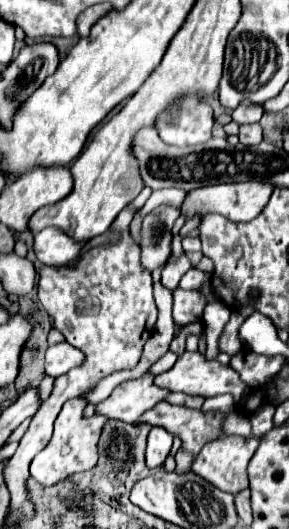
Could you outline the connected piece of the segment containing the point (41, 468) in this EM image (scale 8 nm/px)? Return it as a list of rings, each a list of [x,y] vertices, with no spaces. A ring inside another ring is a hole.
[[[73,398],[62,407],[57,420],[55,420],[55,432],[51,442],[33,458],[31,462],[31,476],[43,484],[53,486],[77,472],[85,472],[95,466],[97,462],[97,440],[101,434],[101,428],[105,426],[105,418],[97,418],[97,414],[85,418],[83,410],[87,408],[85,398]]]

